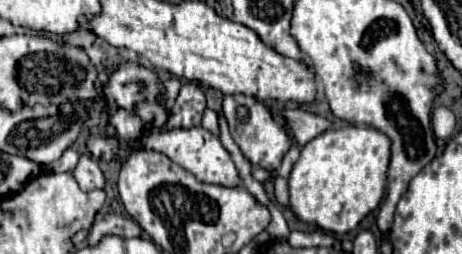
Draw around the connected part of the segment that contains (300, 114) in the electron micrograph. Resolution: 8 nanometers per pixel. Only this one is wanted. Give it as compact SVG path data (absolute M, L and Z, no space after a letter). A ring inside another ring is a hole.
M283 108L283 110L279 110L279 116L287 120L299 146L305 146L305 142L309 142L317 134L325 132L327 128L331 128L331 122L327 118L311 114L301 108Z

